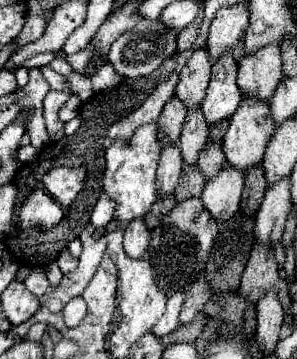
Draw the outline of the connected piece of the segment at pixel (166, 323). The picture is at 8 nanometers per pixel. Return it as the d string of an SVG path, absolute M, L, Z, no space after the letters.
M177 291L169 301L167 301L167 309L163 313L163 317L157 321L157 325L153 325L153 333L157 337L163 337L171 331L177 329L179 325L179 311L181 311L181 305L183 305L183 299L185 299L185 291Z

